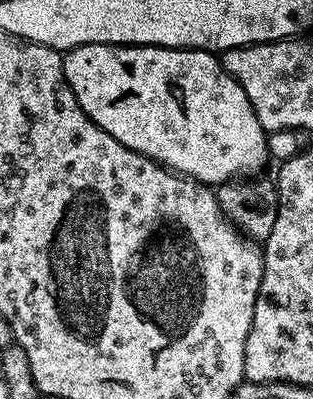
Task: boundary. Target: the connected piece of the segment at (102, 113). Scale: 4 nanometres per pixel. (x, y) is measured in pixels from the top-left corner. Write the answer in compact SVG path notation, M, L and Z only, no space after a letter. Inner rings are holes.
M86 42L83 46L72 46L70 50L63 54L63 71L65 80L77 96L77 104L86 114L96 122L109 136L113 136L125 148L135 150L138 154L143 154L151 158L161 166L166 166L168 170L182 174L184 178L194 178L195 181L204 183L212 188L232 180L243 180L248 176L255 176L267 162L267 138L268 131L261 128L261 120L257 120L257 114L249 104L245 96L245 90L225 72L222 61L210 50L189 50L186 48L176 48L174 46L129 46L126 44L112 44L109 42Z

